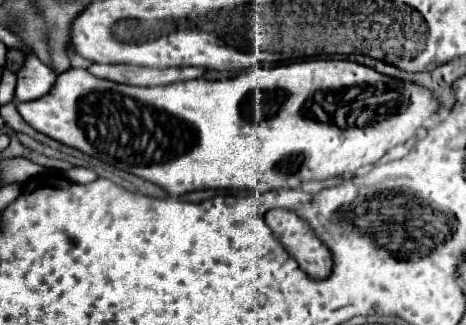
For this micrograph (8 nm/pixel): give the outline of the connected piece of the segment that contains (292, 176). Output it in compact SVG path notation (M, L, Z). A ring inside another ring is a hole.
M308 60L308 62L294 62L286 66L276 66L276 68L254 68L244 74L238 74L234 78L226 80L190 80L190 82L176 82L170 86L150 86L150 88L138 88L138 86L126 86L126 84L116 84L110 80L102 80L92 76L88 70L66 70L58 74L52 90L32 102L18 102L16 104L20 116L24 118L26 124L30 124L34 130L66 144L72 148L78 148L84 154L90 154L94 158L100 158L120 170L126 170L130 174L136 174L144 180L150 180L158 186L162 186L168 196L182 196L186 192L194 190L210 190L210 188L234 188L234 190L274 190L274 188L298 188L302 182L308 180L324 180L332 176L340 176L344 172L358 172L364 166L376 164L390 148L404 144L406 140L414 138L416 132L422 128L424 120L430 116L438 114L442 104L434 100L434 94L428 88L422 88L420 84L408 82L408 80L398 80L390 78L386 74L380 74L368 66L362 66L358 62L350 60ZM244 116L256 116L256 122L244 118Z

